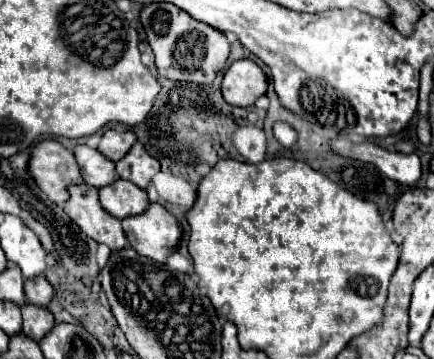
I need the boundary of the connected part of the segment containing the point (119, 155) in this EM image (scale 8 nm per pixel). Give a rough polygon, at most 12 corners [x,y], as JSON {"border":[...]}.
{"border":[[105,131],[99,151],[107,159],[119,161],[133,147],[133,131]]}

